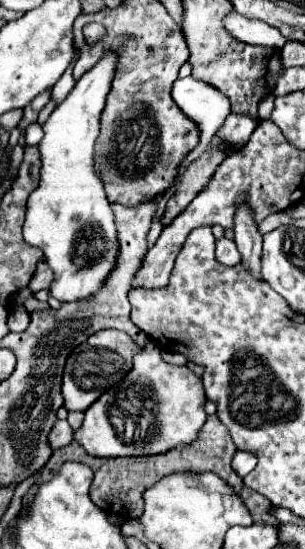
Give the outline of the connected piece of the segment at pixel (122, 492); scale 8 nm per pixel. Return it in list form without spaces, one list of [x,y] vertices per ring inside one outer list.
[[[207,416],[207,422],[205,426],[201,428],[199,432],[199,450],[197,450],[197,444],[189,444],[189,446],[177,446],[165,454],[157,454],[157,456],[137,456],[137,458],[95,458],[95,456],[89,456],[77,442],[71,442],[69,446],[57,450],[49,462],[43,466],[43,472],[41,472],[41,478],[33,485],[30,490],[22,498],[22,506],[26,508],[29,502],[33,500],[39,486],[45,482],[45,480],[51,480],[53,474],[57,474],[61,470],[61,466],[67,462],[67,460],[81,460],[83,464],[89,464],[91,470],[93,470],[93,482],[91,482],[91,500],[105,512],[109,514],[119,514],[123,518],[139,518],[141,516],[141,510],[143,510],[143,492],[153,486],[155,482],[159,482],[161,478],[169,476],[169,474],[177,474],[177,472],[197,472],[197,474],[203,474],[203,472],[213,472],[217,474],[219,478],[223,478],[233,490],[237,496],[241,496],[241,500],[245,502],[245,506],[249,508],[251,516],[255,522],[263,522],[263,524],[277,524],[275,518],[267,512],[271,502],[267,498],[263,498],[261,494],[253,492],[251,488],[247,488],[243,484],[243,478],[239,478],[233,470],[231,470],[231,460],[233,460],[233,454],[235,454],[235,444],[229,436],[229,430],[221,424],[221,420],[217,416]]]

